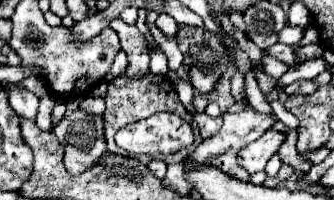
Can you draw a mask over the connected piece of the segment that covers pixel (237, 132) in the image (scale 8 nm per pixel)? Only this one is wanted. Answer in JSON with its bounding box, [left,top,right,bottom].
[190,111,274,182]

